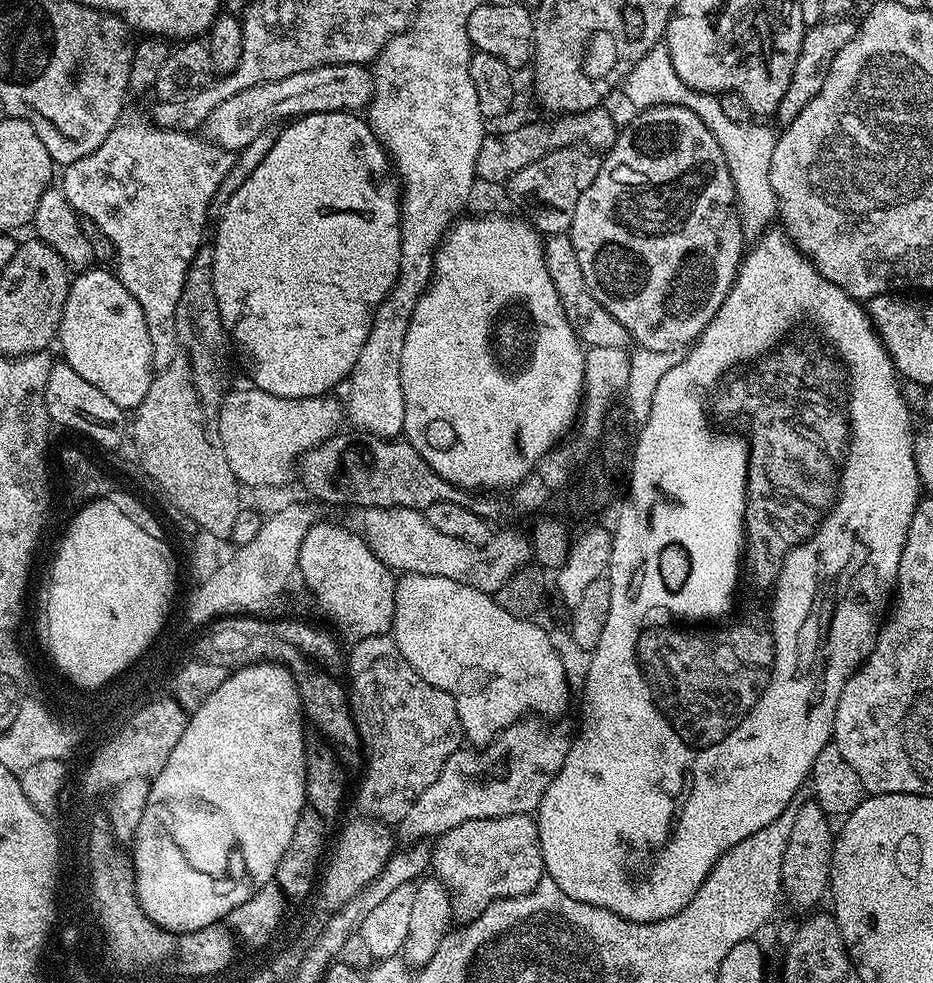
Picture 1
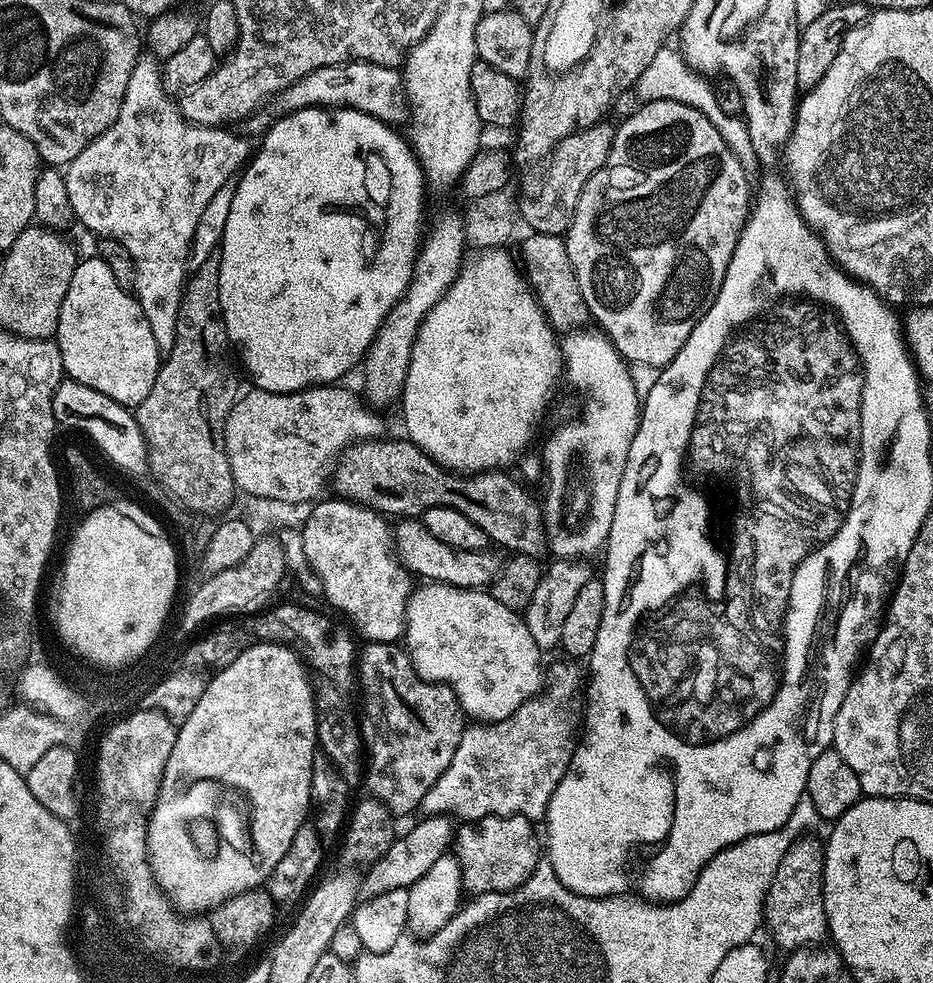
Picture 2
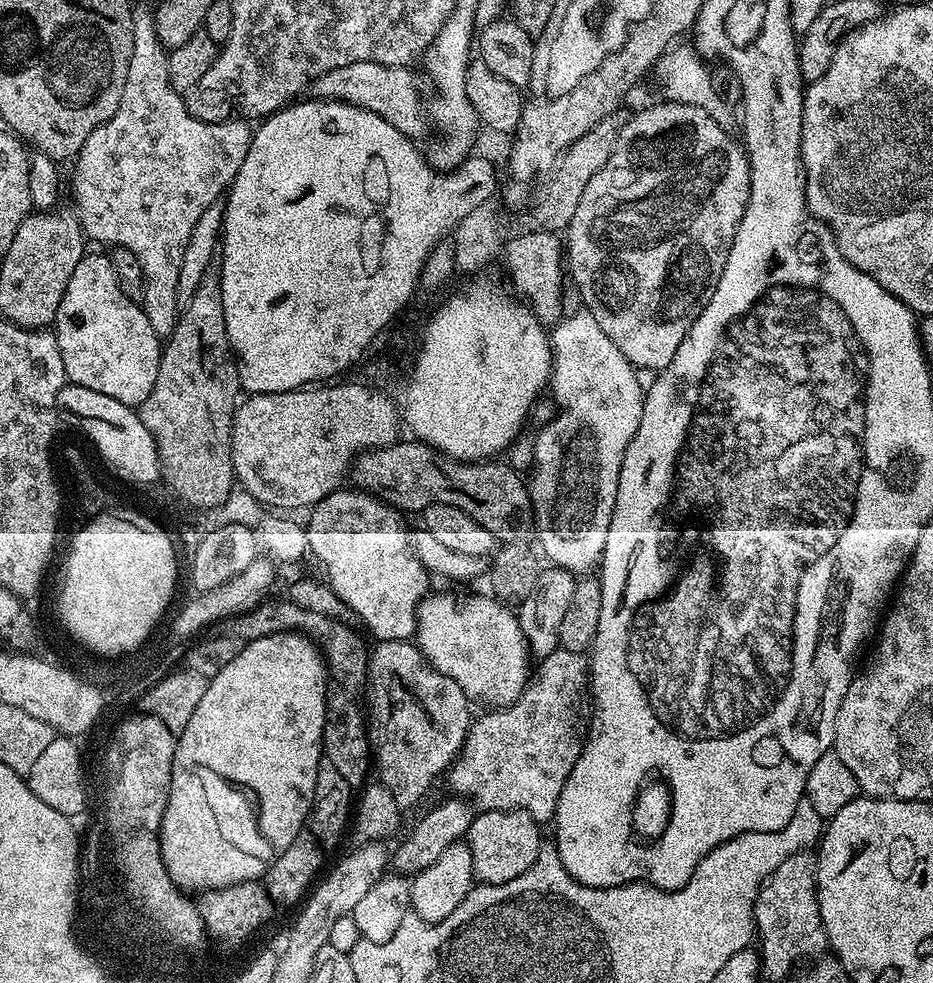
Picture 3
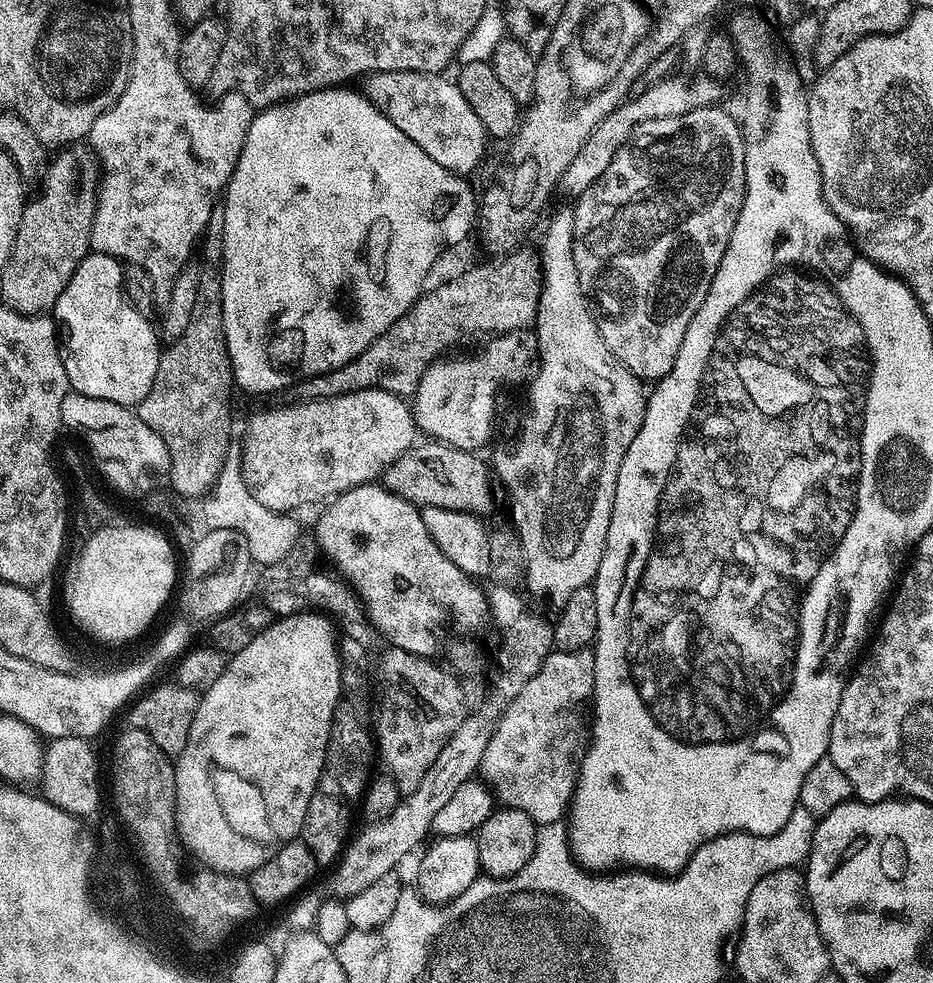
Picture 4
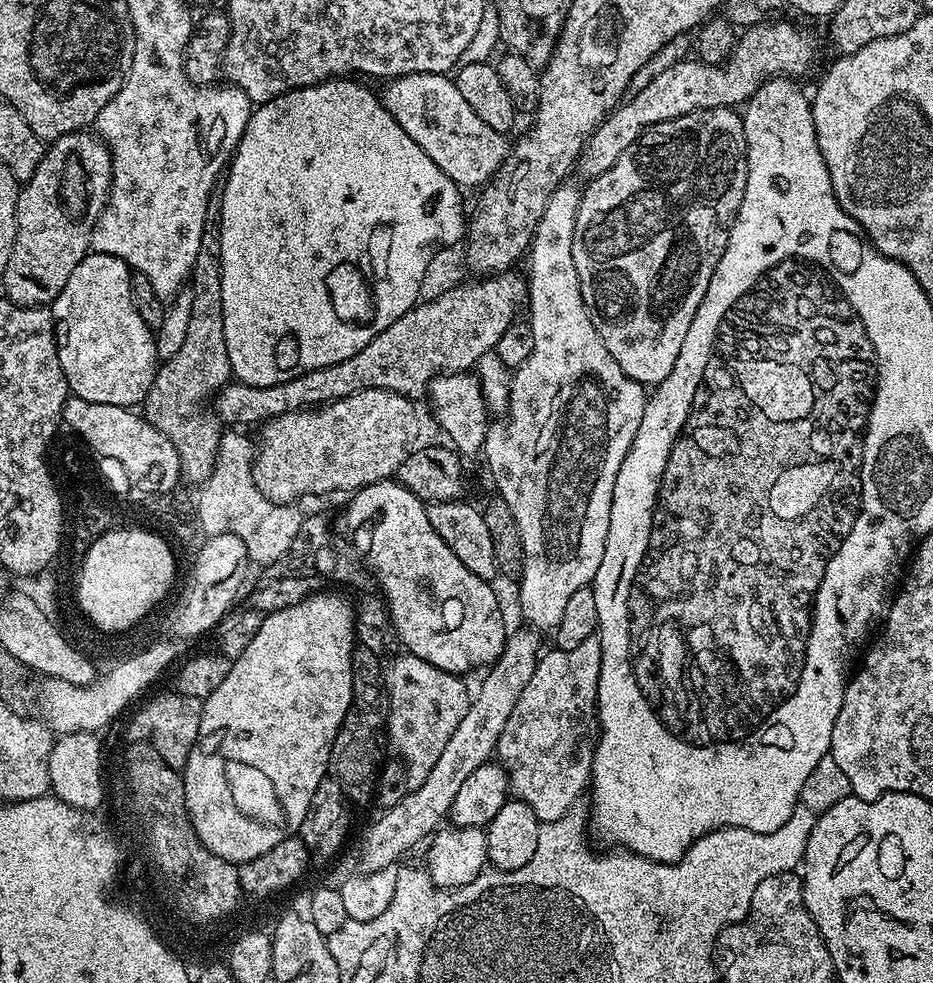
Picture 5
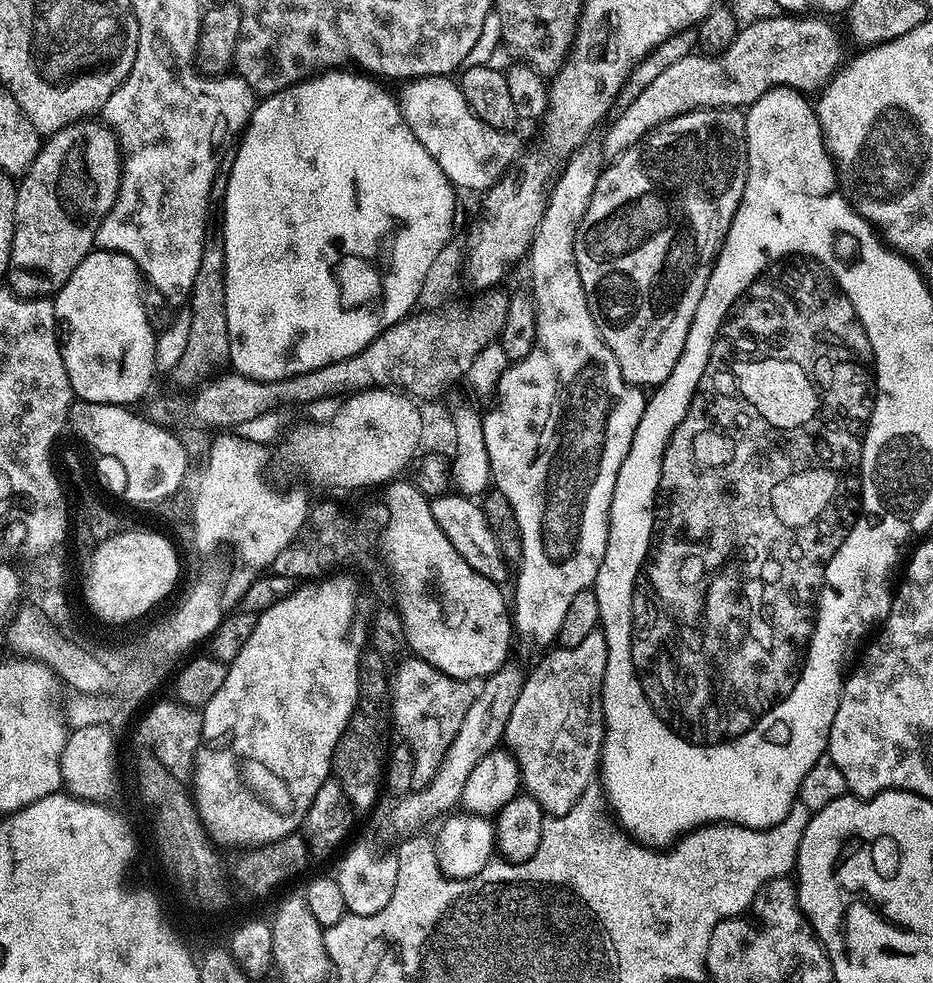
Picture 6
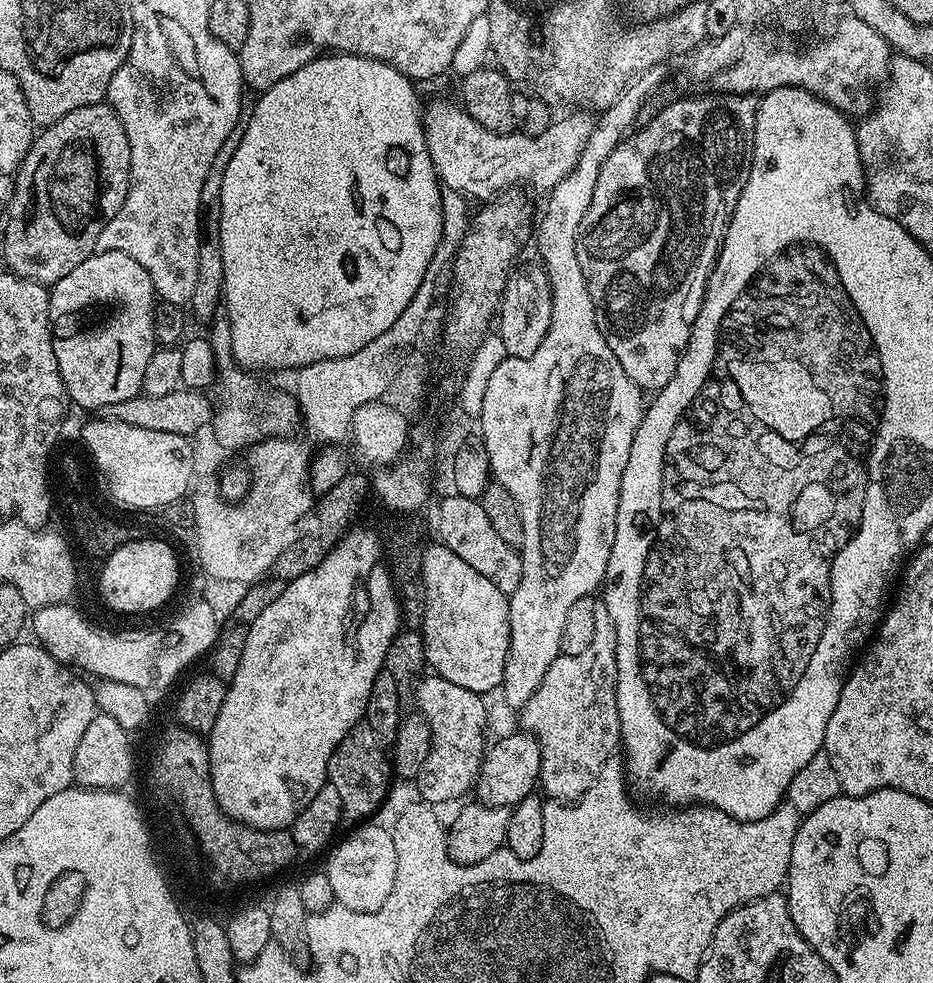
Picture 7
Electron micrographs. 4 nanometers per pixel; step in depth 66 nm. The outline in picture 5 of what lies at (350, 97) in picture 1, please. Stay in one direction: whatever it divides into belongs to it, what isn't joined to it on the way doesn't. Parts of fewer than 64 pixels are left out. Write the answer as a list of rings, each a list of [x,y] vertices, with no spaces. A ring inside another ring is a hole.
[[[415,72],[405,76],[393,76],[385,84],[388,85],[385,86],[384,92],[382,91],[384,109],[395,118],[398,126],[402,126],[402,130],[406,130],[406,134],[410,134],[410,138],[414,138],[414,142],[418,142],[418,146],[422,146],[422,150],[426,150],[429,158],[455,184],[460,185],[461,189],[479,189],[487,184],[496,175],[498,169],[504,165],[504,159],[510,151],[510,140],[507,140],[509,137],[483,124],[481,118],[478,118],[478,115],[474,114],[474,110],[470,108],[470,103],[462,98],[455,79],[444,74]]]

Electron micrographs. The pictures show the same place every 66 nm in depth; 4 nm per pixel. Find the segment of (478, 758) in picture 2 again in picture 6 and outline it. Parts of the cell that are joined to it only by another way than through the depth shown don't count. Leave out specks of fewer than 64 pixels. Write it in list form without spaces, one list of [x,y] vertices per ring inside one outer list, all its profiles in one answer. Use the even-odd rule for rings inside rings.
[[[597,630],[594,634],[590,634],[590,638],[586,638],[586,642],[582,642],[582,646],[574,646],[573,648],[561,648],[556,646],[551,650],[545,651],[541,656],[544,657],[537,662],[536,669],[523,677],[524,685],[518,694],[518,702],[514,702],[514,710],[510,710],[510,718],[506,722],[503,743],[511,749],[516,760],[520,763],[523,791],[527,793],[527,795],[534,797],[538,802],[538,806],[542,806],[542,810],[548,816],[565,816],[565,814],[579,802],[585,793],[587,793],[584,791],[587,790],[588,783],[592,780],[592,775],[594,775],[595,772],[597,775],[598,769],[602,764],[602,753],[604,751],[603,690],[604,679],[606,678],[606,664],[608,662],[608,647],[606,646],[606,638],[604,637],[603,631]]]

